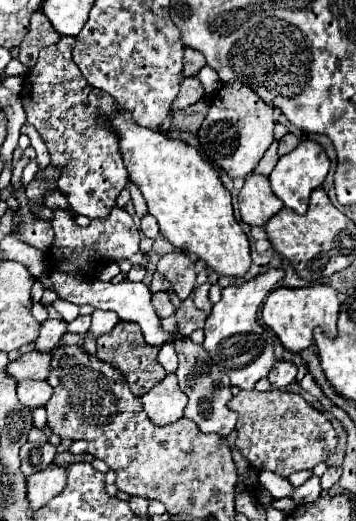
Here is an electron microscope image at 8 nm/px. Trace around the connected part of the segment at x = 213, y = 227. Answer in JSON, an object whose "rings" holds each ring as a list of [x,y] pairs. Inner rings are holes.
{"rings":[[[118,110],[118,116],[112,120],[112,126],[120,136],[120,152],[126,160],[128,176],[140,188],[148,204],[148,212],[158,220],[164,238],[184,254],[196,254],[196,258],[206,262],[206,266],[212,268],[216,274],[230,278],[244,278],[244,274],[250,270],[250,246],[242,226],[234,218],[232,196],[222,186],[218,168],[208,160],[204,160],[196,148],[180,142],[178,138],[168,138],[160,130],[148,130],[134,124],[128,112]]]}

